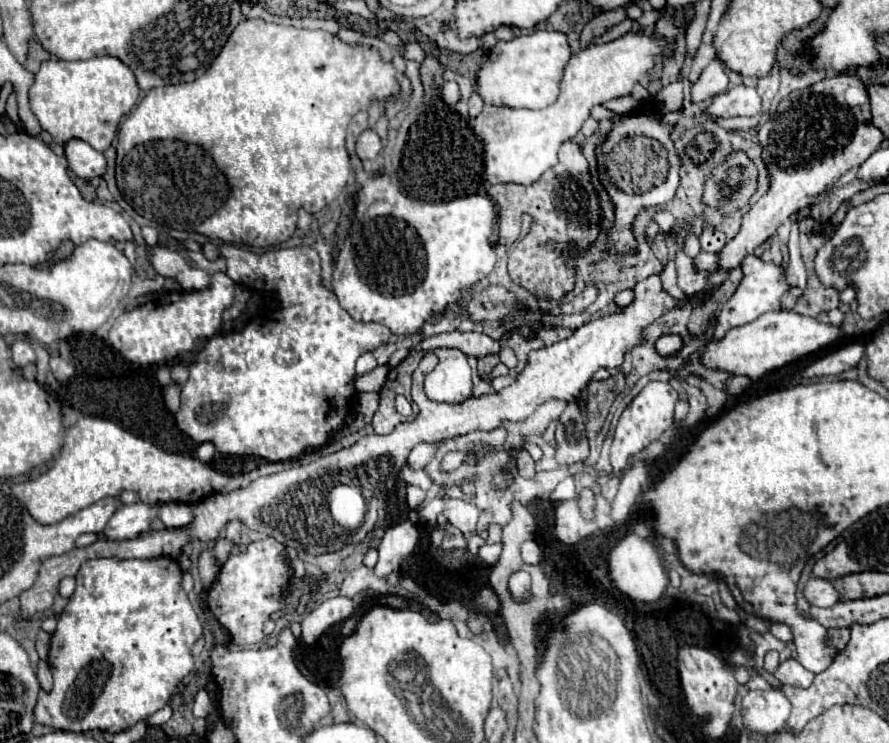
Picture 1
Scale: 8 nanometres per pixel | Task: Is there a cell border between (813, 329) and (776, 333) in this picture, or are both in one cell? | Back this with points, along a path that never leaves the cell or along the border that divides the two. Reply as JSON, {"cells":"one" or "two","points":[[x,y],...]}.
{"cells":"one","points":[[795,332]]}

